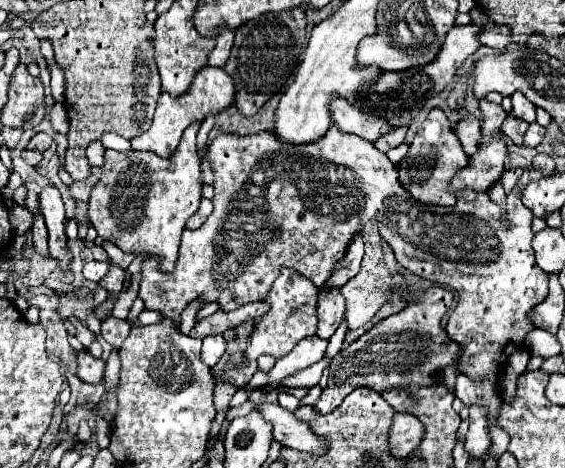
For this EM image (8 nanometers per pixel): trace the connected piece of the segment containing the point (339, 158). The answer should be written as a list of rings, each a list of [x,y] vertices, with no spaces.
[[[337,124],[329,126],[325,138],[303,146],[281,142],[273,130],[249,136],[221,134],[211,142],[209,158],[215,168],[215,208],[201,228],[183,232],[175,268],[163,274],[163,278],[159,278],[159,258],[147,258],[141,262],[139,298],[145,300],[147,310],[159,310],[165,318],[173,318],[177,324],[183,308],[197,298],[207,302],[219,300],[221,310],[237,310],[249,302],[265,298],[273,278],[279,274],[279,266],[289,266],[301,272],[321,288],[335,270],[333,264],[343,258],[349,240],[363,228],[365,220],[377,218],[391,222],[393,216],[393,252],[397,262],[421,278],[451,286],[459,292],[457,308],[449,316],[445,330],[451,340],[463,344],[463,358],[459,362],[463,374],[473,380],[489,378],[491,382],[497,382],[503,364],[521,348],[525,334],[533,328],[525,314],[547,298],[549,276],[533,258],[533,212],[521,202],[521,190],[525,190],[531,180],[529,170],[523,170],[523,176],[507,196],[507,214],[501,214],[499,206],[487,198],[487,192],[467,192],[467,196],[461,196],[451,208],[415,202],[399,184],[397,168],[387,154],[355,134],[337,130]]]

